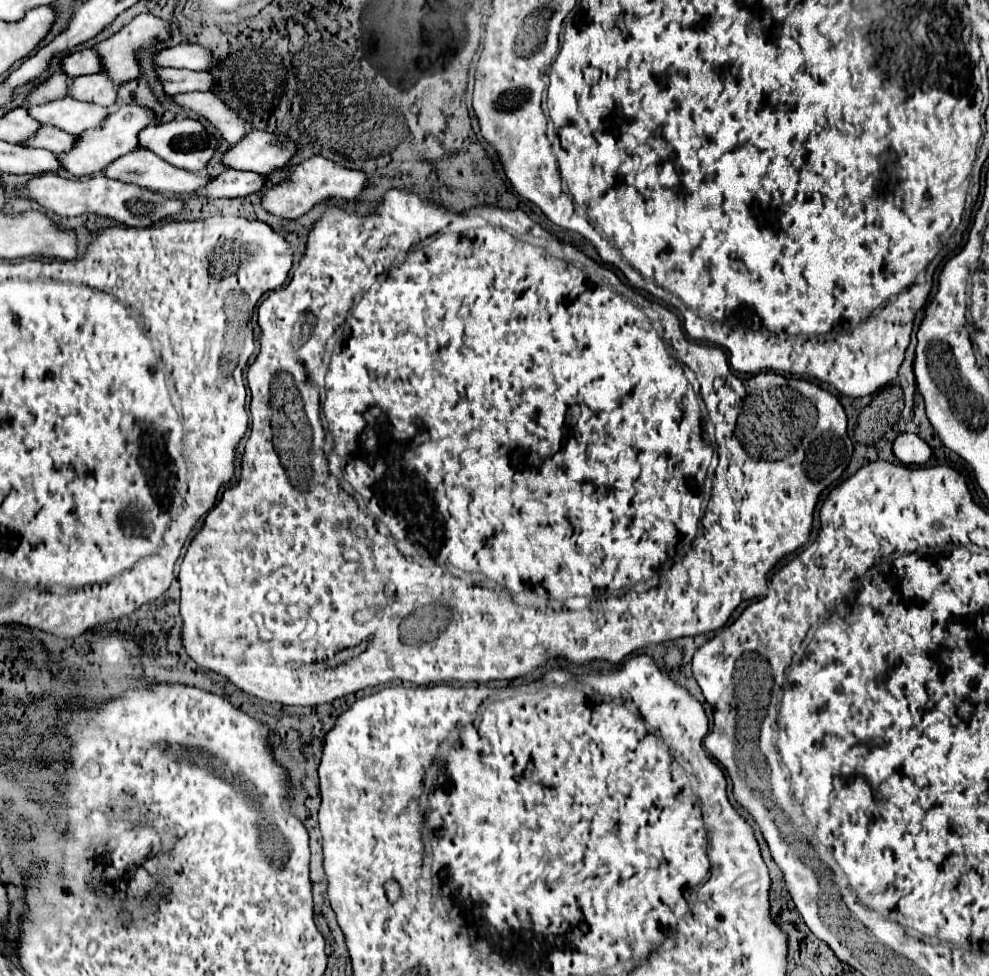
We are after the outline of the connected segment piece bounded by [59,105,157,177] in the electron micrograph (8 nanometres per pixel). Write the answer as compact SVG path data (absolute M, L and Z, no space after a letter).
M123 105L119 109L115 109L101 127L97 129L89 129L83 131L77 145L69 151L69 153L61 153L61 165L63 169L67 169L69 173L73 173L75 177L83 177L83 175L95 175L99 171L105 171L105 167L109 163L113 163L113 159L119 159L121 155L127 155L129 151L133 151L137 147L137 135L141 129L155 125L157 123L157 113L151 107L143 107L143 105Z

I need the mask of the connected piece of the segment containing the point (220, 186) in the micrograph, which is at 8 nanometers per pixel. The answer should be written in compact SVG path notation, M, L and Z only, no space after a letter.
M223 171L217 179L213 179L201 193L199 197L247 197L251 193L257 193L265 187L265 177L251 173L251 171Z

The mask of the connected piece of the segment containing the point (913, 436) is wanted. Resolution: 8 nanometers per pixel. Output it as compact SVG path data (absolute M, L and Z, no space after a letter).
M903 433L895 439L893 453L903 465L925 465L933 451L917 433Z

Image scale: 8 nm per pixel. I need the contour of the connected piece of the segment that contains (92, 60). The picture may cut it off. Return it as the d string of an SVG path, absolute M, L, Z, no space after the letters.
M81 49L71 53L69 57L63 59L63 71L69 77L77 77L77 75L91 75L91 73L99 73L101 69L101 57L97 55L95 49Z

